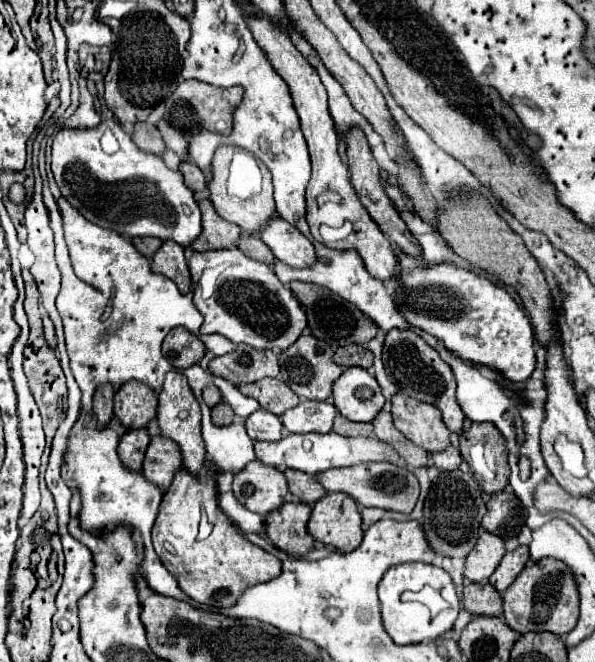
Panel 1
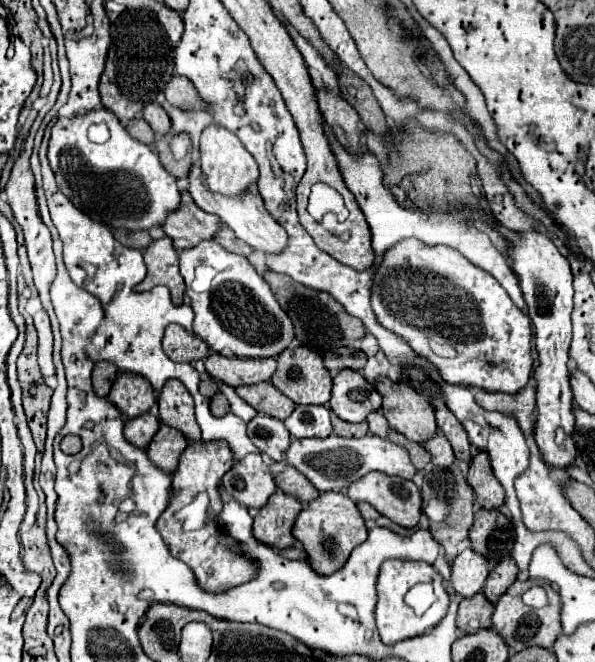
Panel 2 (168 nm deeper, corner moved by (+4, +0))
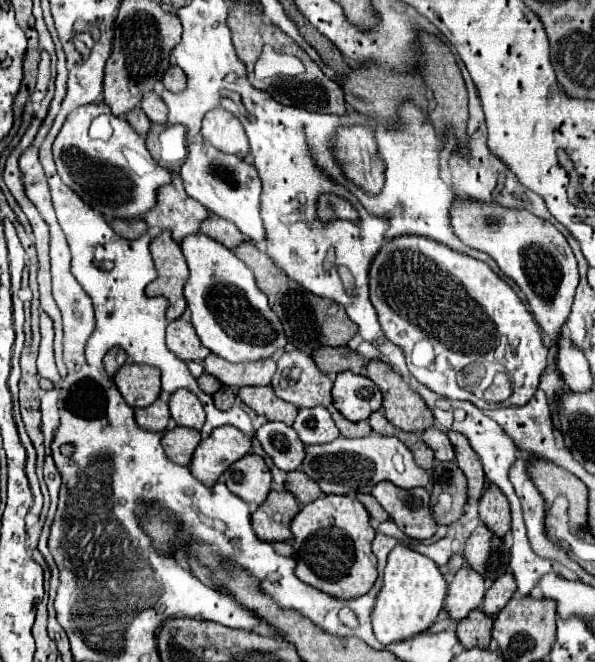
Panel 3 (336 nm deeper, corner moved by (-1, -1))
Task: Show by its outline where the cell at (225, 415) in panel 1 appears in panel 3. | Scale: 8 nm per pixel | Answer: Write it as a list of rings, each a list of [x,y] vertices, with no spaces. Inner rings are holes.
[[[221,387],[215,395],[213,395],[213,401],[215,401],[215,407],[221,409],[221,411],[227,411],[235,405],[235,391],[231,387]]]

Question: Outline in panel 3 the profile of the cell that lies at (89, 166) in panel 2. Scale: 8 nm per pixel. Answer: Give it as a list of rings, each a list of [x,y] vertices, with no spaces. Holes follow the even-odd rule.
[[[105,103],[83,105],[69,113],[53,143],[53,155],[63,183],[81,195],[85,203],[105,215],[105,219],[145,215],[155,205],[157,189],[171,179],[171,173],[159,167],[145,149],[145,139],[139,137],[123,117],[115,117]],[[121,147],[131,147],[145,155],[151,171],[135,175],[121,155]]]

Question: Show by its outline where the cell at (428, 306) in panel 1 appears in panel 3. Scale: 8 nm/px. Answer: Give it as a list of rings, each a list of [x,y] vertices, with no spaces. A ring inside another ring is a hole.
[[[401,235],[387,241],[369,267],[369,297],[379,315],[379,323],[385,335],[403,349],[407,367],[411,375],[433,393],[447,397],[447,399],[467,399],[479,409],[499,409],[499,407],[513,407],[525,405],[537,391],[539,377],[547,367],[547,347],[543,345],[539,325],[535,317],[527,311],[521,303],[517,293],[497,277],[483,261],[471,259],[461,255],[447,245],[435,243],[431,239],[419,235]],[[499,345],[505,345],[505,355],[501,363],[511,375],[513,393],[503,403],[489,403],[485,399],[475,397],[473,393],[461,389],[457,385],[457,375],[463,371],[465,365],[473,363],[475,357],[493,355]]]

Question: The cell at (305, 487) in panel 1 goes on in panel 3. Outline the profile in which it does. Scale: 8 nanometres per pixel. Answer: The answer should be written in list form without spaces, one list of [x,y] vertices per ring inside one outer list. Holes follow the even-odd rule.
[[[291,471],[291,473],[287,473],[285,489],[291,491],[301,505],[307,505],[307,503],[311,503],[311,501],[315,501],[317,497],[323,495],[319,491],[319,485],[313,479],[309,479],[303,471]]]

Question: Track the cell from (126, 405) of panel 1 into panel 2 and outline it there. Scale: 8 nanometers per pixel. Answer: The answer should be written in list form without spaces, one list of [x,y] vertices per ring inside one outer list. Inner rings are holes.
[[[124,372],[116,378],[108,400],[120,410],[124,418],[136,418],[152,408],[156,402],[150,382],[138,374]]]

